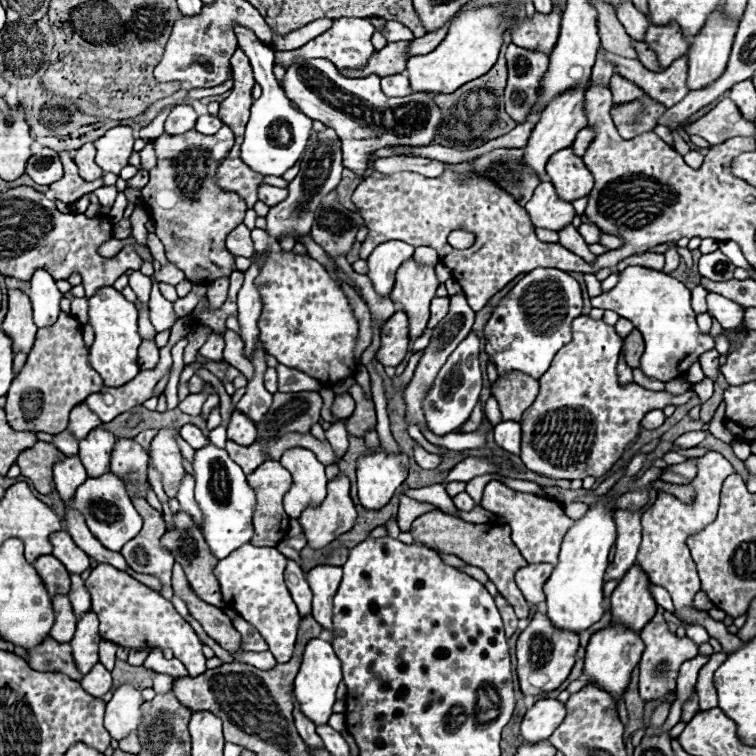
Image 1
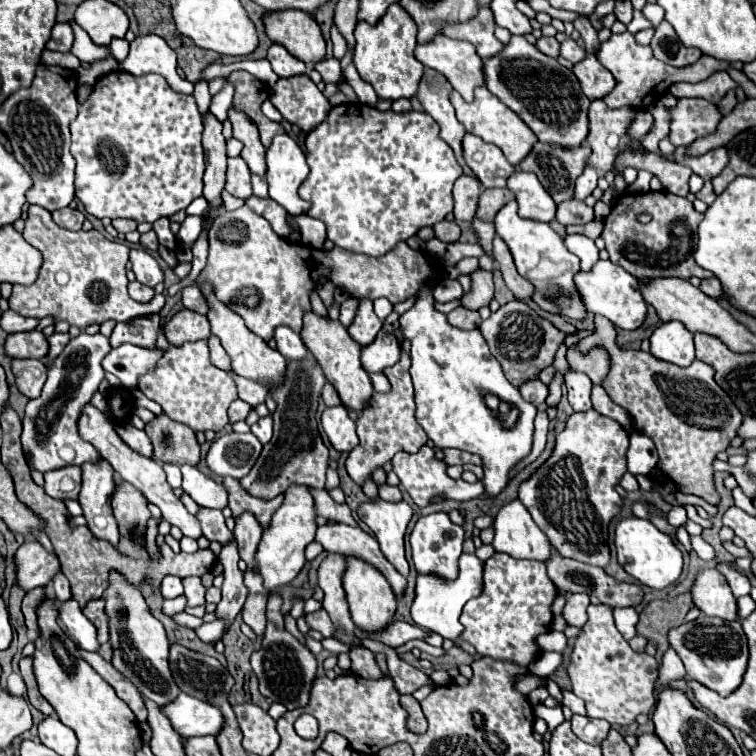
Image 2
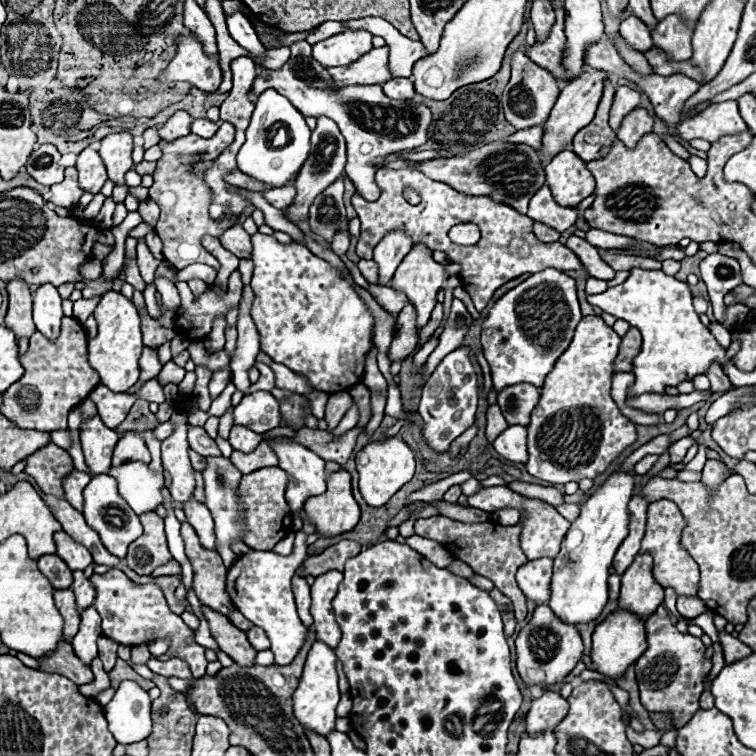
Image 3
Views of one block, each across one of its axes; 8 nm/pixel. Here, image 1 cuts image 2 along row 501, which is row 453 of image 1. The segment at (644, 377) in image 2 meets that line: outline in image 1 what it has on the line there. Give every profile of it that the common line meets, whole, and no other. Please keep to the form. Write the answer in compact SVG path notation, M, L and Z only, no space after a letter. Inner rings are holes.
M712 450L696 460L696 468L698 468L698 472L692 478L692 488L694 488L696 496L694 496L692 504L684 504L676 496L672 496L668 492L660 492L656 502L642 514L642 546L638 552L638 564L648 574L652 584L662 586L670 592L672 602L674 602L674 614L678 618L706 628L711 637L720 640L724 652L730 654L732 650L736 650L736 646L740 646L740 638L730 634L722 622L710 618L708 612L696 610L692 606L696 592L700 590L700 578L696 572L696 564L690 558L686 540L692 534L700 532L704 526L708 526L716 518L722 484L735 470L722 454L712 452Z

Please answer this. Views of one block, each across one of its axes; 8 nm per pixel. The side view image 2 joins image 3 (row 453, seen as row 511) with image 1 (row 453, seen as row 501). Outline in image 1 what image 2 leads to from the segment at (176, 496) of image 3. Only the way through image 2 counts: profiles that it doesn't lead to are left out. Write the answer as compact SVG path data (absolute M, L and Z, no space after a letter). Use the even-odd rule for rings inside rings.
M168 426L162 428L150 442L150 462L152 466L160 472L162 476L162 486L164 492L174 498L176 496L176 486L180 476L184 474L182 466L182 454L178 444L174 442L174 432L178 432L178 426Z

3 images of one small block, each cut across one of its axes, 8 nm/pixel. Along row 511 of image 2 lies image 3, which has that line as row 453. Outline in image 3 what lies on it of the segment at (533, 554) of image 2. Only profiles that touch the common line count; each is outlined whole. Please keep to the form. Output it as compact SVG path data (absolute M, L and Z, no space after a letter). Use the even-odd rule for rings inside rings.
M508 426L504 432L498 434L498 438L492 442L496 452L504 456L506 460L524 464L524 458L528 458L526 450L526 428L524 426Z

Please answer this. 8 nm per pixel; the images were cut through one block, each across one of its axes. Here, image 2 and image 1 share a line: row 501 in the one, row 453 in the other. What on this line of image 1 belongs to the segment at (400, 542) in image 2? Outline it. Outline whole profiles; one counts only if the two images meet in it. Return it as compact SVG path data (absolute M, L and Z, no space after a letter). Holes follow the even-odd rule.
M376 452L376 454L366 454L358 460L358 496L360 496L360 504L368 510L380 510L384 508L390 498L394 496L394 492L398 490L398 486L404 482L406 478L406 470L402 466L408 466L408 456L386 456L384 452Z

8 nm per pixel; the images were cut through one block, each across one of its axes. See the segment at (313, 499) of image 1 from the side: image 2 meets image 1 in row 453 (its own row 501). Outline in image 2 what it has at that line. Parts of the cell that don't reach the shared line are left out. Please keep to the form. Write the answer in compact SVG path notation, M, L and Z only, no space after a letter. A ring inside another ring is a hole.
M290 486L286 490L284 504L272 514L270 524L262 532L262 540L258 544L258 550L254 554L254 572L262 576L264 588L266 590L276 590L282 588L284 584L292 582L298 572L304 568L306 558L304 558L304 548L314 540L316 534L316 522L314 522L314 502L306 486Z

